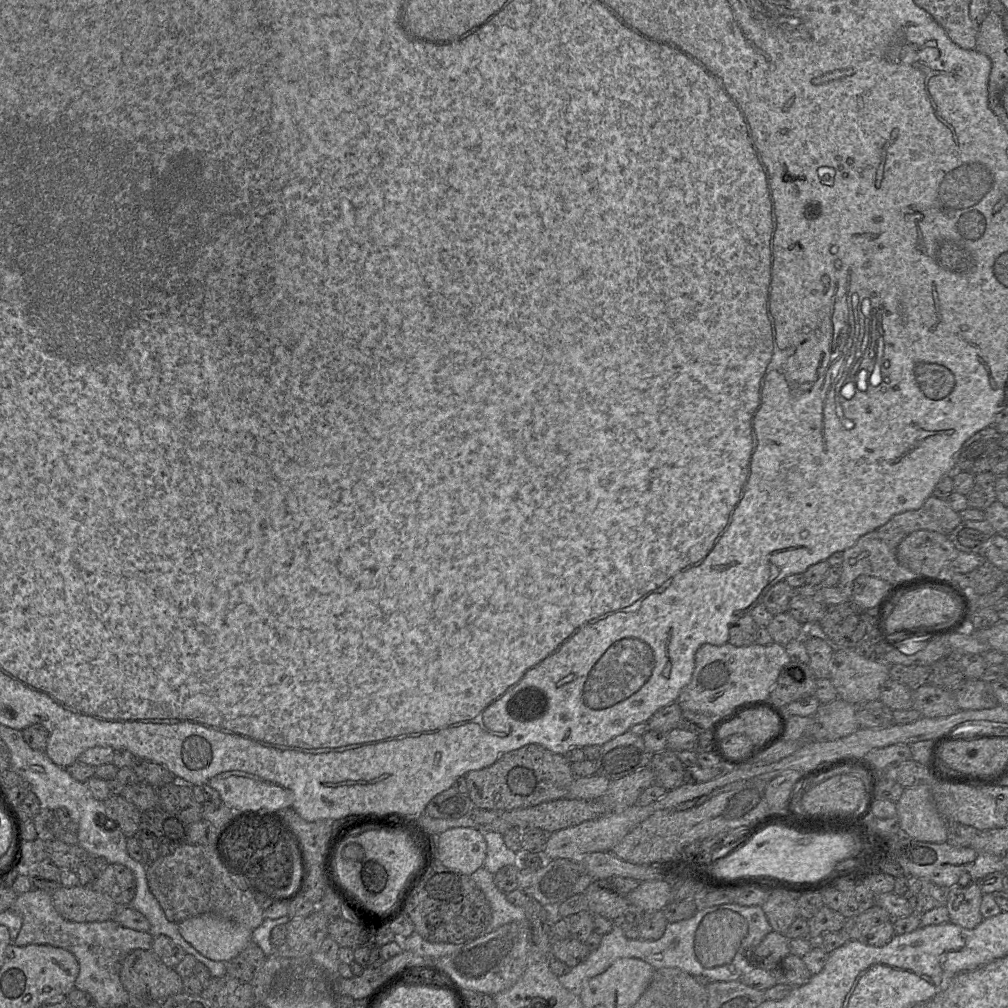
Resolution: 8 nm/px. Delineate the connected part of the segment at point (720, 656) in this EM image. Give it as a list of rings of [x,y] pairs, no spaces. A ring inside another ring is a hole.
[[[730,643],[703,645],[695,653],[692,679],[681,691],[677,703],[683,711],[699,712],[715,718],[748,702],[770,700],[771,689],[788,662],[784,644],[749,644],[741,647]]]

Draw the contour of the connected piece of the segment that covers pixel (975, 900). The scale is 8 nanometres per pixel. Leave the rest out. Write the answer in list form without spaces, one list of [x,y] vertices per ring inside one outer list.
[[[978,883],[953,887],[946,891],[946,908],[949,921],[963,928],[974,928],[982,920],[980,906],[983,893]]]

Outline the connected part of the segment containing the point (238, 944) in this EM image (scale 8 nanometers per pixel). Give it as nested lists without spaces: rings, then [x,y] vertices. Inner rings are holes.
[[[204,913],[189,917],[178,923],[182,937],[203,956],[214,960],[227,962],[239,956],[251,941],[253,930],[248,930],[239,923],[220,915]]]

